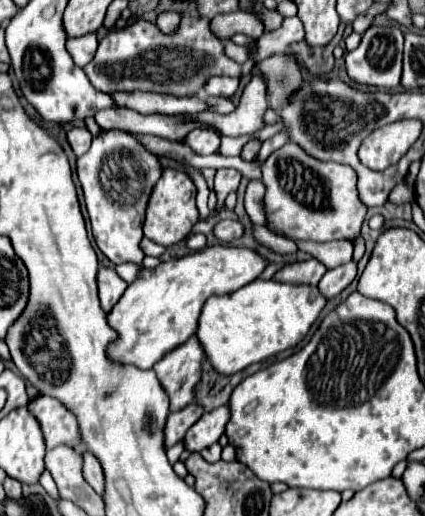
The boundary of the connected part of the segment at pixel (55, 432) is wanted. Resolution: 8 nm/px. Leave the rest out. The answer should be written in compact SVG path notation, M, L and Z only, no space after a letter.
M38 395L30 399L26 407L38 419L48 449L60 443L68 443L74 449L80 447L80 431L78 431L76 415L68 411L64 403L48 395Z

